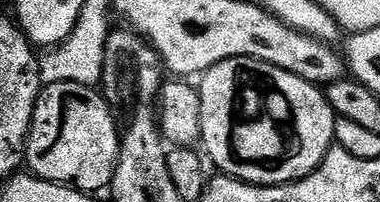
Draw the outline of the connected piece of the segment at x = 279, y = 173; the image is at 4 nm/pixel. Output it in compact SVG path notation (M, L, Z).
M238 56L237 58L229 58L225 62L213 66L209 71L202 73L202 80L203 84L198 85L199 97L201 98L201 134L203 135L201 148L206 159L212 165L215 163L219 167L216 169L224 176L232 176L234 180L243 180L247 184L264 184L265 186L292 184L294 180L300 180L309 173L316 172L321 166L327 151L335 144L335 122L337 117L335 111L329 106L324 89L318 84L310 84L305 78L297 78L297 74L289 74L289 70L281 70L269 62L261 62L248 56Z

